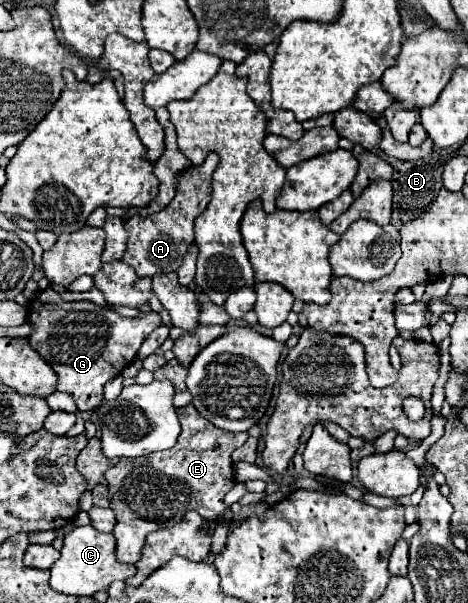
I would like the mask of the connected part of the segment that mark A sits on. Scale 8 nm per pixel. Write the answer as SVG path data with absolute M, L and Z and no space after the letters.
M209 153L201 167L191 167L183 171L177 183L177 195L169 203L169 207L165 207L165 211L161 209L159 213L153 213L149 217L133 217L125 221L129 241L123 261L131 265L139 277L153 277L157 273L177 271L183 255L187 253L187 247L193 243L193 221L209 205L211 181L213 181L211 177L217 163L219 163L217 153Z

